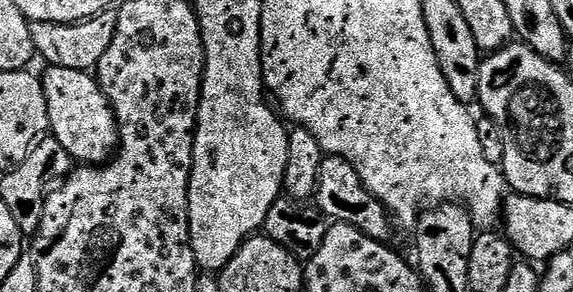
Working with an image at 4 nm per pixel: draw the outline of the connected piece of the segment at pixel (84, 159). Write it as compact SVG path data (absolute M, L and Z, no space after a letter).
M49 67L46 70L43 84L52 137L67 147L74 162L81 165L106 164L116 154L119 144L117 120L96 76L83 69L67 67Z

